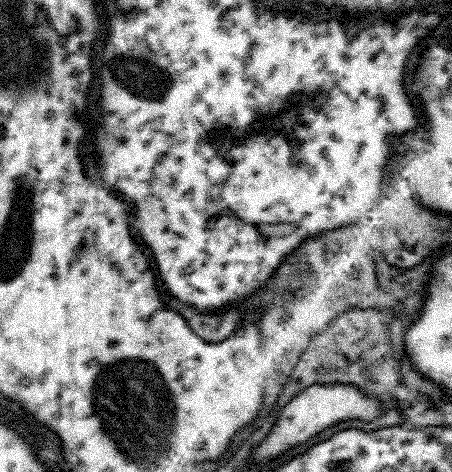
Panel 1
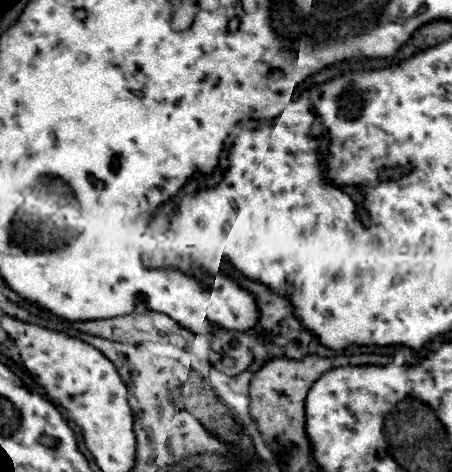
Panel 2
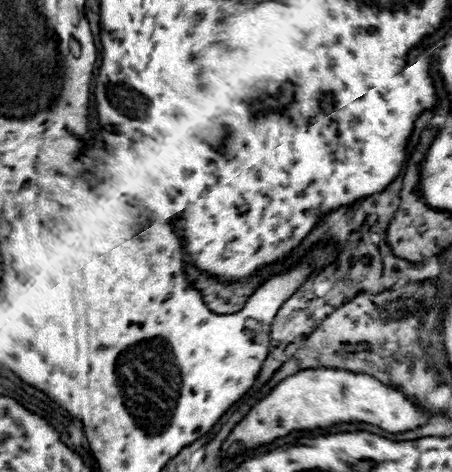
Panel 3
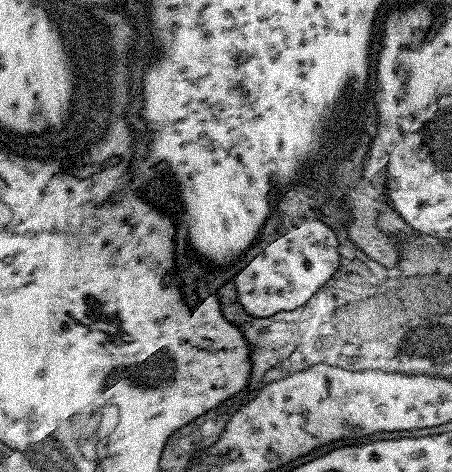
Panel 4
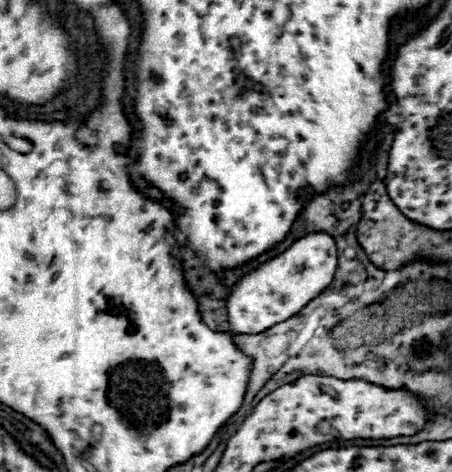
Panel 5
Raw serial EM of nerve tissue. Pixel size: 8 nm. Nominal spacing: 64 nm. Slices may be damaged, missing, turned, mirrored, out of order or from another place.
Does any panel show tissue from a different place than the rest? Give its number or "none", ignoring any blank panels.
none

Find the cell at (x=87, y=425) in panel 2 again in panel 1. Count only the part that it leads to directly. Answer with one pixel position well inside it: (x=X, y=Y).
(x=314, y=411)

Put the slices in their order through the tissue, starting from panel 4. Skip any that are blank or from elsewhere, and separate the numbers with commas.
4, 5, 2, 3, 1

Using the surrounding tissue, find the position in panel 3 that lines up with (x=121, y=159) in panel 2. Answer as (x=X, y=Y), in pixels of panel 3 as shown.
(x=130, y=289)

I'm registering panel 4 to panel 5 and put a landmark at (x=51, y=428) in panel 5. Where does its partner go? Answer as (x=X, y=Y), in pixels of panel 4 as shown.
(x=66, y=432)

